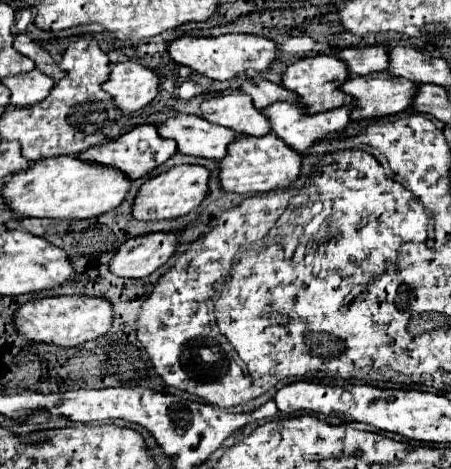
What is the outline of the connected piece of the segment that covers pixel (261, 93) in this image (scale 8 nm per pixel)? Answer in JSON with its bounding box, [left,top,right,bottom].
[241,79,299,109]

